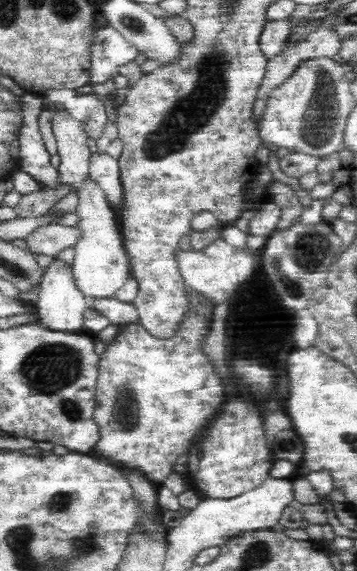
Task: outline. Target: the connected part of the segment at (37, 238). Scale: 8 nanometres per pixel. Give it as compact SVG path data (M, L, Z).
M54 223L36 227L23 237L26 253L32 257L46 255L52 257L66 247L73 246L78 239L78 230L73 227L62 227Z

